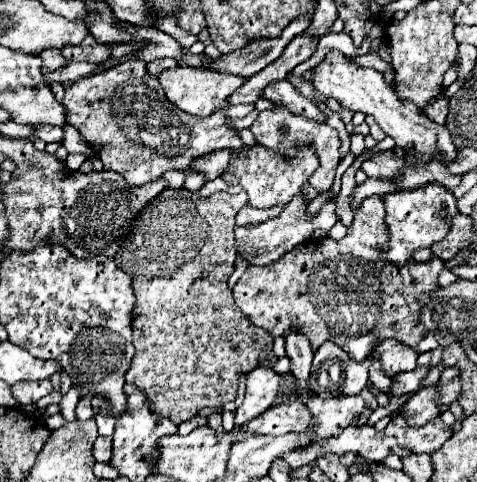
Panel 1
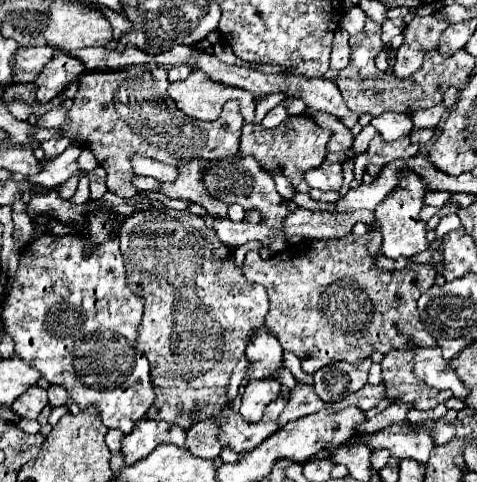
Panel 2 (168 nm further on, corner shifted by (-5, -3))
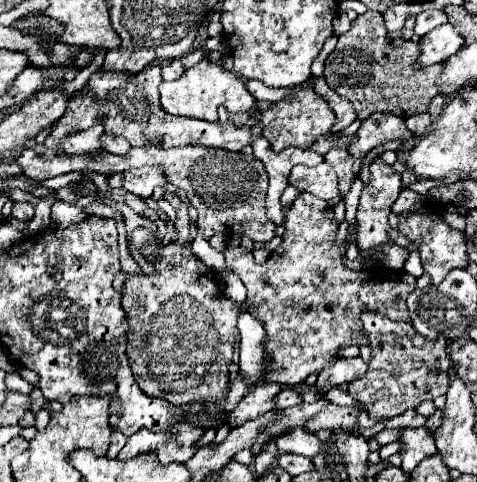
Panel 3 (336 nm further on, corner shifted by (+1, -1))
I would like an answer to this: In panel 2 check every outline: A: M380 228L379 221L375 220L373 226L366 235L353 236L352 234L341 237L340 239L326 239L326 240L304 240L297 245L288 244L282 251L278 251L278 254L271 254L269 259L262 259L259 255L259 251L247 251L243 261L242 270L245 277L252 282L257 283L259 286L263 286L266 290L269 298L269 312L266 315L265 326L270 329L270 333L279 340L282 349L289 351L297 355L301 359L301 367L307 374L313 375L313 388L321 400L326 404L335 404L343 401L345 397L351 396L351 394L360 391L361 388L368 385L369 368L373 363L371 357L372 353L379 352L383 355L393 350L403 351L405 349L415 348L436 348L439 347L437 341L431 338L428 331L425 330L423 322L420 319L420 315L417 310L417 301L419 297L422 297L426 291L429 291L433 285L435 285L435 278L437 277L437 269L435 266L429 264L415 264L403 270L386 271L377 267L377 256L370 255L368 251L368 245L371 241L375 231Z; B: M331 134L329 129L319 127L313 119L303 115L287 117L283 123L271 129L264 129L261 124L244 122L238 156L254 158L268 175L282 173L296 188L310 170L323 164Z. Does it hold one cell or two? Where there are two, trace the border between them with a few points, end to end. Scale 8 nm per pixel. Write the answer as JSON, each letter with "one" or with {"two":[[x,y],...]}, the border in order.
{"A":{"two":[[369,358],[367,357],[358,363],[342,360],[327,363],[321,366],[313,375]]},"B":"one"}

